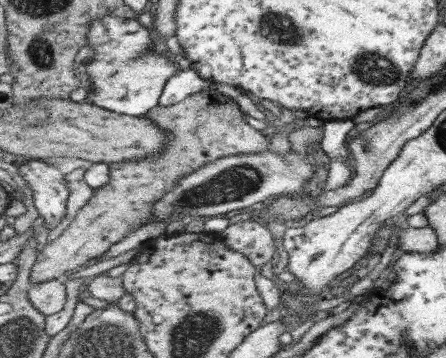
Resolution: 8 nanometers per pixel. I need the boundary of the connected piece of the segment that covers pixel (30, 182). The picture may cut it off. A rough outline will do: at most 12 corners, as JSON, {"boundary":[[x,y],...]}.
{"boundary":[[39,158],[19,165],[46,228],[59,227],[66,175]]}

